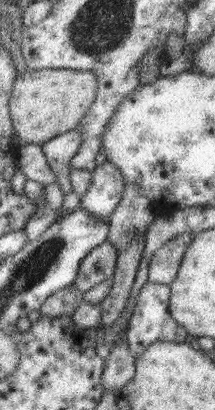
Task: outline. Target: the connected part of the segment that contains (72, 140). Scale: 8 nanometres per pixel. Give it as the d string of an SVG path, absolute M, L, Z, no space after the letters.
M76 128L40 144L40 148L46 156L46 162L48 162L50 170L54 172L56 182L64 194L72 190L68 171L70 160L78 151L78 147L80 147L80 132Z

